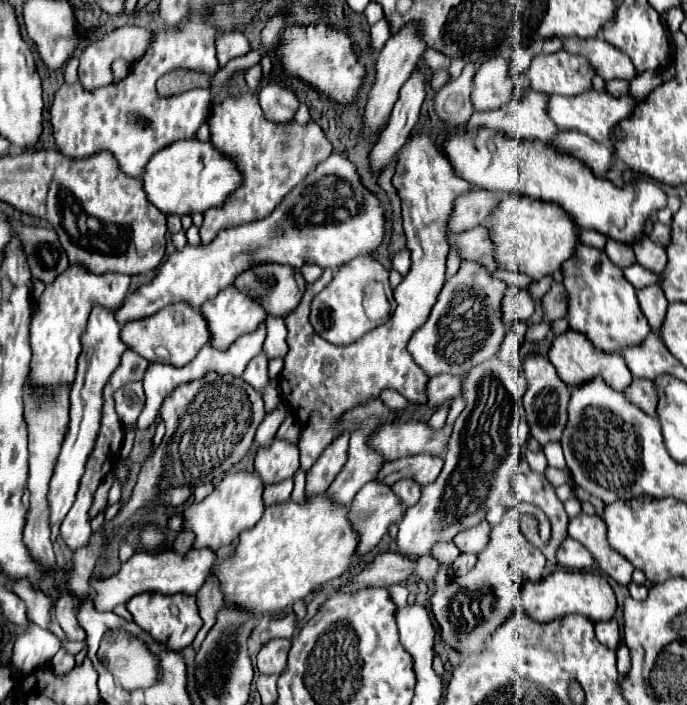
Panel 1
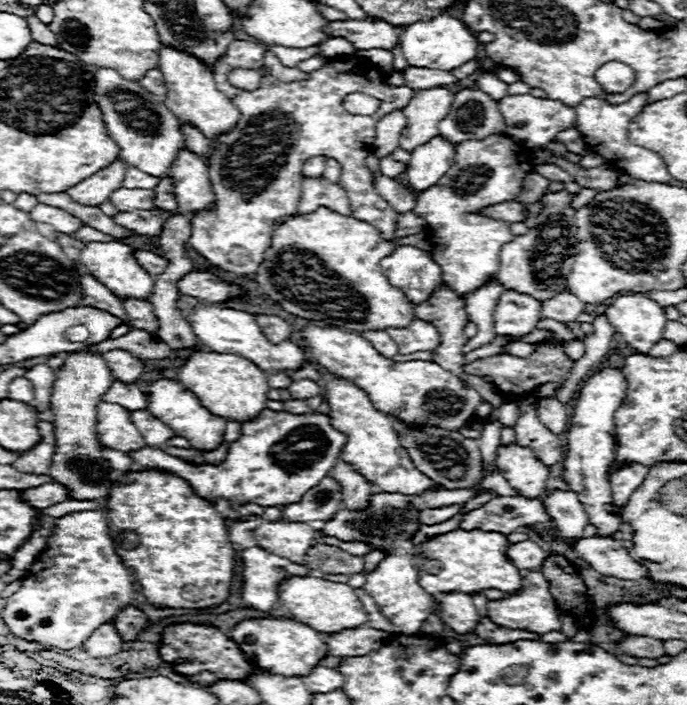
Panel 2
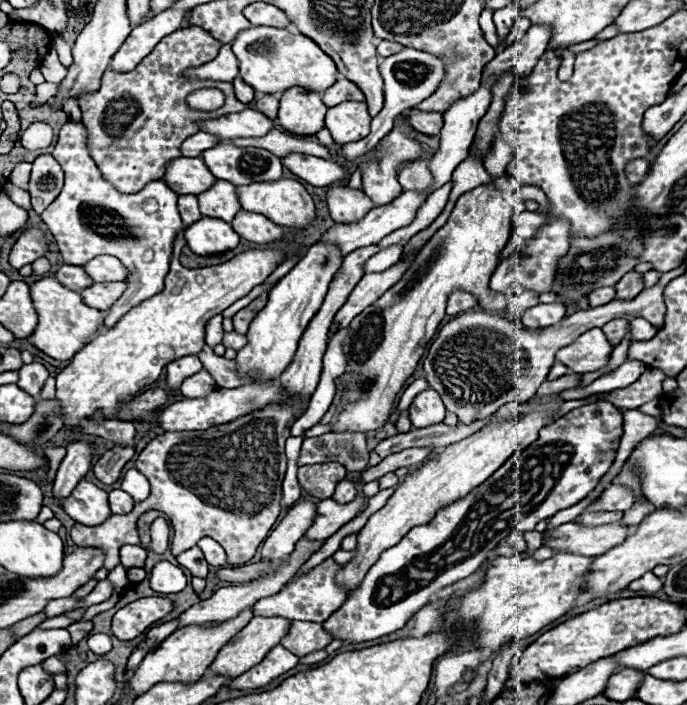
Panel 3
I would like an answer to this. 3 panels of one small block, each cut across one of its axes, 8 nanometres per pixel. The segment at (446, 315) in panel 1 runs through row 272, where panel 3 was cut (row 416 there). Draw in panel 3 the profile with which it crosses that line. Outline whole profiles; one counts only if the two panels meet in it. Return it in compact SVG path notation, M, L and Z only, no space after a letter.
M660 284L644 288L632 300L612 300L604 306L580 310L542 330L526 330L500 314L470 310L444 324L438 332L424 360L426 380L430 382L430 388L440 392L448 412L456 414L462 424L472 424L472 420L492 416L500 406L530 400L546 380L554 364L554 354L572 344L572 340L588 328L602 328L608 320L616 318L646 318L652 326L660 326L664 322L664 314L664 286Z

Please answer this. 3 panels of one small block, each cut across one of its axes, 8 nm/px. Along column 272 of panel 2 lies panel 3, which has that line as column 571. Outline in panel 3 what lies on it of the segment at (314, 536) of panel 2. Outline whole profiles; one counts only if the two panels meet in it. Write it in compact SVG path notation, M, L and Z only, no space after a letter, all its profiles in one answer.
M560 524L544 532L544 546L556 552L584 552L584 556L598 556L622 544L634 528L620 524L602 524L602 526L582 526L582 524Z

